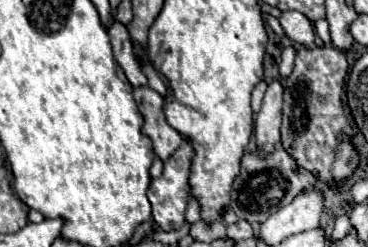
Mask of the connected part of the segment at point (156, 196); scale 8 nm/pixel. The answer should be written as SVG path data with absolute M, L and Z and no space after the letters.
M186 139L172 155L168 161L164 161L164 171L158 179L152 179L150 189L148 189L148 199L152 203L152 219L162 231L174 231L180 229L186 221L186 205L192 199L190 193L190 173L192 173L192 159L194 159L194 149L192 143Z

